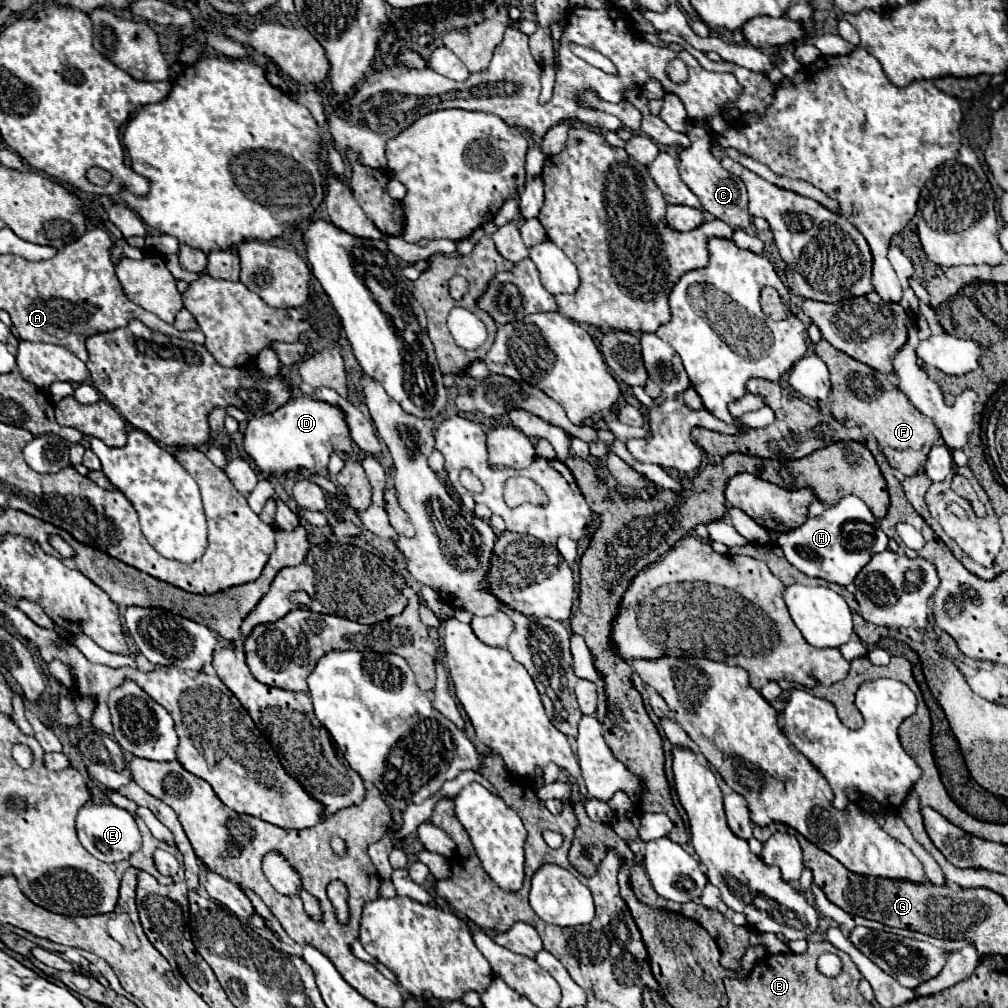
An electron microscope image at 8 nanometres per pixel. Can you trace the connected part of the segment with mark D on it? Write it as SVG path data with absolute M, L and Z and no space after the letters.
M295 397L277 411L251 419L245 429L243 449L253 459L257 471L265 477L283 477L289 471L323 471L333 451L339 455L353 453L353 441L345 423L345 415L329 403L315 401L311 397Z

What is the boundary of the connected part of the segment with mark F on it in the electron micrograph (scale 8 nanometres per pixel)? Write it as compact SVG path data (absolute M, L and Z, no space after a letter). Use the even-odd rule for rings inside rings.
M823 339L821 343L813 345L813 351L823 359L831 373L833 389L825 403L828 403L833 417L837 421L853 419L857 425L867 427L877 437L889 465L903 475L915 475L919 469L923 469L931 447L939 441L939 429L935 423L913 407L913 403L891 383L889 375L881 375L879 371L865 367L865 363L851 359Z

